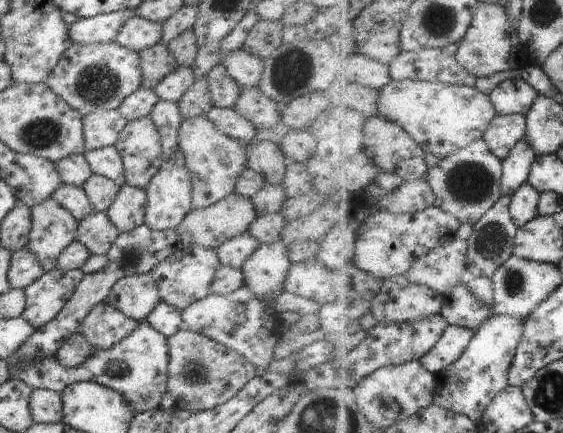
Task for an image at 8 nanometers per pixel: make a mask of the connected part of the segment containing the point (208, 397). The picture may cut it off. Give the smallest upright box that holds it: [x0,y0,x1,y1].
[167,328,261,414]

